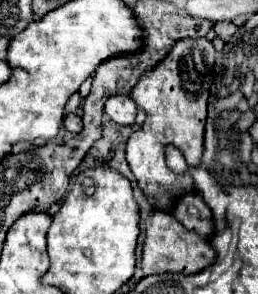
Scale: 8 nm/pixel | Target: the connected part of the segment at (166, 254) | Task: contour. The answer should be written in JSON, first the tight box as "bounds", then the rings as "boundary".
{"bounds":[142,212,216,276],"boundary":[[[154,212],[146,220],[146,240],[144,240],[144,250],[142,250],[142,272],[146,276],[150,274],[166,274],[166,272],[178,272],[178,274],[194,274],[202,272],[208,268],[216,258],[214,248],[210,248],[208,238],[202,238],[196,232],[186,230],[176,218],[164,214],[164,212]]]}

